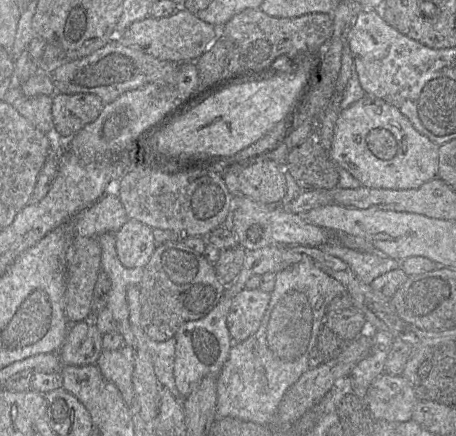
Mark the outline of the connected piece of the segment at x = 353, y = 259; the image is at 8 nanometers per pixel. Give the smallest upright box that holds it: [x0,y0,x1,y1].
[320,233,401,284]

